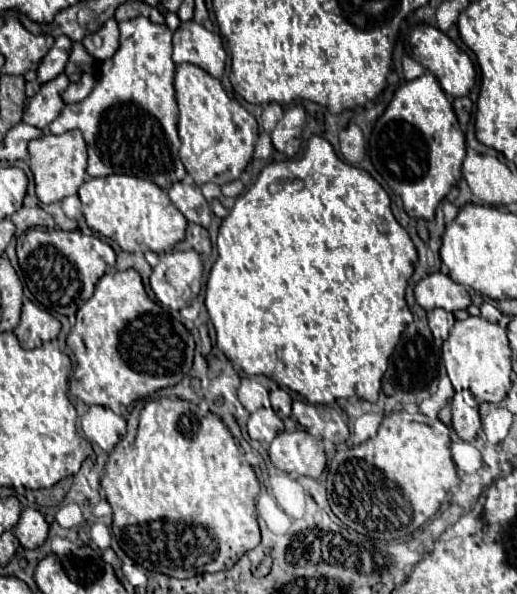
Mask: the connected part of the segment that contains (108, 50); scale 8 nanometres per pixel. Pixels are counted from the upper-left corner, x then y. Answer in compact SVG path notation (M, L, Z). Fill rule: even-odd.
M110 18L98 32L86 36L82 42L86 50L98 60L106 60L114 56L114 52L118 50L118 22Z

